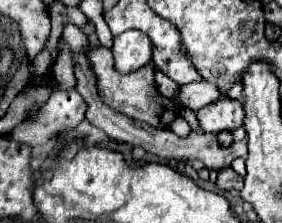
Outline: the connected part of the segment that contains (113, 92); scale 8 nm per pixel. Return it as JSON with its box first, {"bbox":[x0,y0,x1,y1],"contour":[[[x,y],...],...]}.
{"bbox":[90,47,176,129],"contour":[[[90,47],[90,63],[92,69],[98,77],[98,93],[102,97],[102,101],[112,107],[118,113],[124,113],[126,117],[138,119],[138,121],[146,121],[148,125],[156,127],[156,129],[170,129],[170,123],[176,119],[176,109],[174,105],[170,105],[170,101],[166,101],[166,97],[162,97],[158,93],[156,81],[154,81],[154,65],[148,63],[142,69],[130,73],[130,75],[122,75],[114,69],[114,59],[112,59],[112,51],[108,51],[106,47]]]}

